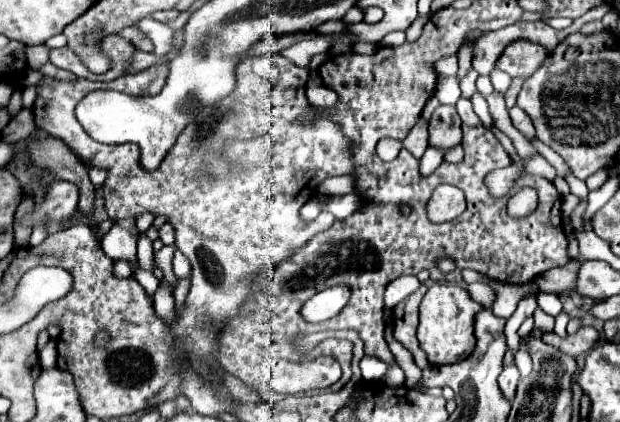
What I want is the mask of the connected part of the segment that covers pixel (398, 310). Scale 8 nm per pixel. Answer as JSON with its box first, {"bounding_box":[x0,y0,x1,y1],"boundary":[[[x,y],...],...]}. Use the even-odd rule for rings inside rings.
{"bounding_box":[392,284,428,370],"boundary":[[[422,284],[412,296],[406,296],[400,304],[394,306],[392,318],[394,318],[394,338],[412,354],[416,366],[424,370],[428,366],[428,360],[424,352],[418,346],[416,340],[416,324],[418,324],[418,304],[426,294],[426,286]]]}

